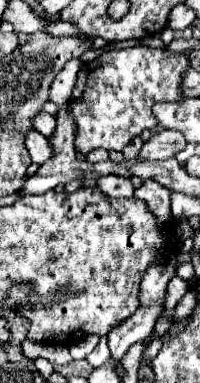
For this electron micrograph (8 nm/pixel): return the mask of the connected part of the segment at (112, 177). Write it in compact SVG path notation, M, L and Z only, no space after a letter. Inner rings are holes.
M105 174L105 178L97 180L97 186L103 194L109 194L113 198L129 198L135 190L129 178L117 178L117 174Z

